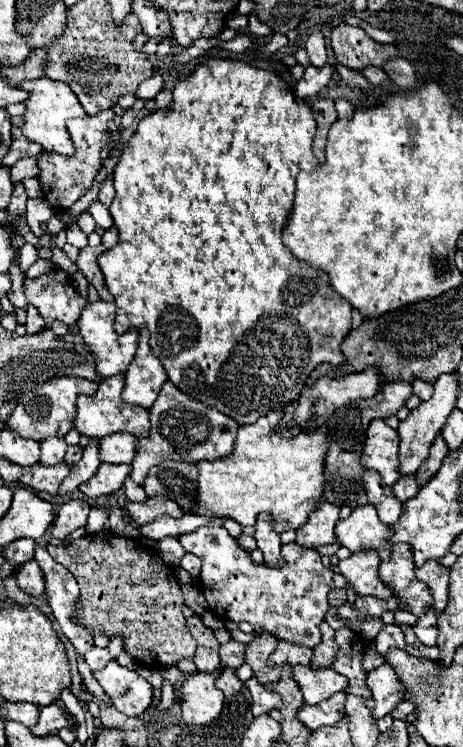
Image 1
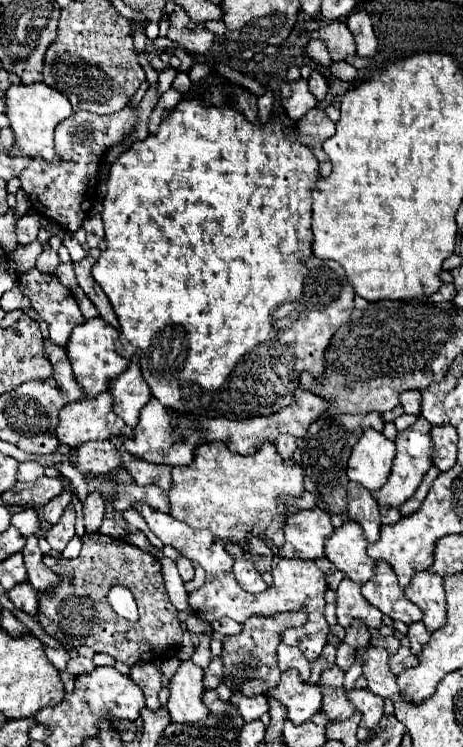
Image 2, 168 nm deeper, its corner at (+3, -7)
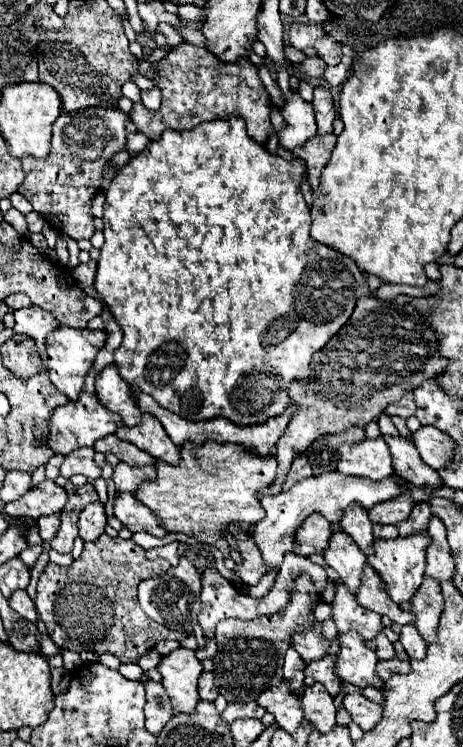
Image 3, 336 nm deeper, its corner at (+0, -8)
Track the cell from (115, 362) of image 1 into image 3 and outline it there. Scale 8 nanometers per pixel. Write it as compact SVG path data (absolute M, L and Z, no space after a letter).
M59 326L57 332L49 336L49 344L47 344L49 378L55 384L55 388L63 392L69 400L77 400L77 396L81 394L85 386L85 378L89 370L93 368L93 360L97 352L105 346L105 340L107 340L107 334L103 330L89 330L89 328L75 330L75 328L65 328L65 326Z

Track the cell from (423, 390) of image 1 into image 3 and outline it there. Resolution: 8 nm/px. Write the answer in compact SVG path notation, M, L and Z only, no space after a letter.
M407 392L399 402L393 402L391 406L389 406L389 410L385 410L385 414L389 414L389 416L403 416L403 418L409 418L409 416L415 416L415 398L413 398L413 394L411 392Z

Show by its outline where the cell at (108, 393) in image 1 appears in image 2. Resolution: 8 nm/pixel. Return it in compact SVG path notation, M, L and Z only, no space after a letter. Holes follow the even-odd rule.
M104 391L94 399L70 403L60 411L56 437L68 447L80 447L86 441L108 439L110 435L130 435L126 425L110 427L108 413L112 413L112 395ZM84 409L84 413L82 413Z

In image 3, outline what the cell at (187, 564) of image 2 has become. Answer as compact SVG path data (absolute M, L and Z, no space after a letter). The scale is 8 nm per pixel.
M183 554L179 558L179 566L169 568L169 572L165 572L165 576L155 576L155 578L143 580L139 584L139 604L147 616L157 620L159 624L165 624L169 630L179 630L179 632L191 634L193 622L197 620L197 612L201 608L199 592L201 592L201 574L193 566L193 562Z

